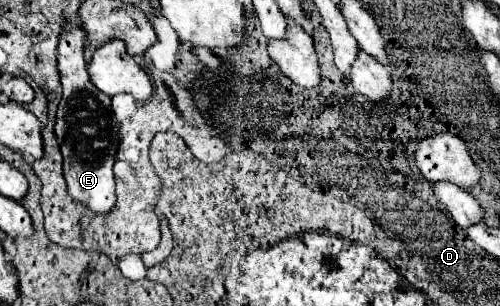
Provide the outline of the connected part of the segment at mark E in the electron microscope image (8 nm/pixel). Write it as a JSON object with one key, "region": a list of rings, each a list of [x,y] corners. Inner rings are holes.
{"region":[[[63,24],[63,30],[57,48],[63,98],[55,122],[55,136],[63,154],[63,176],[67,192],[75,202],[81,202],[95,214],[107,214],[115,206],[113,164],[119,148],[117,120],[111,112],[111,98],[97,90],[89,80],[83,54],[85,34],[77,24]]]}

